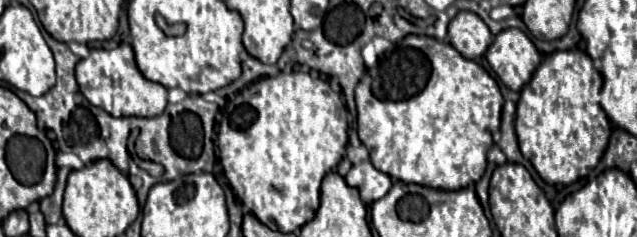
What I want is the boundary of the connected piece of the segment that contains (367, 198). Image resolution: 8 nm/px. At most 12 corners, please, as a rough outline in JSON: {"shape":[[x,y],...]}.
{"shape":[[369,160],[345,176],[363,204],[373,204],[391,188],[391,178]]}

